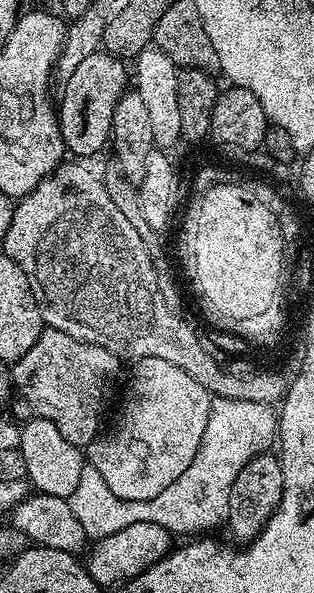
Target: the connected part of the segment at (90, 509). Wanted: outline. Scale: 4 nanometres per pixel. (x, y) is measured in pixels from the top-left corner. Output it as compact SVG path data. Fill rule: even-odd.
M211 398L208 425L204 425L204 437L192 465L164 489L148 501L128 501L116 497L100 472L89 465L80 469L80 481L76 489L68 496L70 508L84 525L87 536L95 540L116 533L116 529L125 529L127 525L136 525L148 521L160 525L175 536L198 537L210 533L213 527L225 524L228 520L228 497L232 493L232 481L240 477L240 469L252 461L252 457L271 450L270 442L275 442L278 430L278 411L271 404L256 401L232 401L231 399Z

